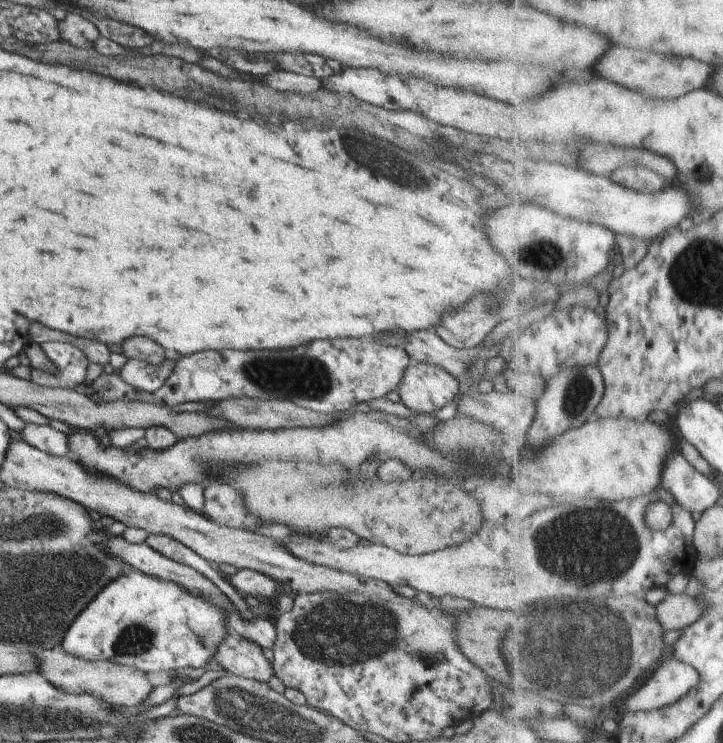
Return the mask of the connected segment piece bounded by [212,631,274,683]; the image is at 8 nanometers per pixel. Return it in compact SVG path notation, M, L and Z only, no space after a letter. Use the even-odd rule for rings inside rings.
M230 631L215 648L212 658L227 673L238 677L267 683L274 675L269 662L261 653L261 648Z

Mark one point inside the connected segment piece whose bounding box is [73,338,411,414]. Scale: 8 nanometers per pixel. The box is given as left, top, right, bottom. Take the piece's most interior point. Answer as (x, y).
(329, 376)

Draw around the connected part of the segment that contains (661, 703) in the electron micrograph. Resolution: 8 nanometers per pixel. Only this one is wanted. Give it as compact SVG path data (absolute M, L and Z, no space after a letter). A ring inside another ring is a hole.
M667 658L663 664L656 664L655 676L641 688L625 698L623 704L628 712L657 710L665 708L691 692L701 680L697 668L679 662L677 658Z

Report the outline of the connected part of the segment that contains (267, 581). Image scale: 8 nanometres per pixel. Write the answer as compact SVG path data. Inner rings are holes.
M237 569L233 575L225 578L242 596L251 594L255 597L258 595L266 601L273 601L277 592L275 580L271 580L271 578L267 578L267 576L254 570Z

